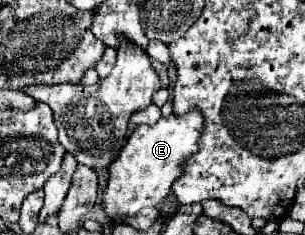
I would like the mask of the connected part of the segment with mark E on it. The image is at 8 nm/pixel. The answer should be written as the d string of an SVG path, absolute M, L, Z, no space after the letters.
M189 109L185 115L169 115L161 117L155 125L151 127L137 127L131 137L127 139L125 147L121 149L117 161L111 163L109 167L109 185L103 191L103 209L111 219L117 219L119 215L137 215L145 207L157 207L169 193L177 177L183 175L185 161L189 155L199 151L199 135L203 129L203 113L199 109Z

